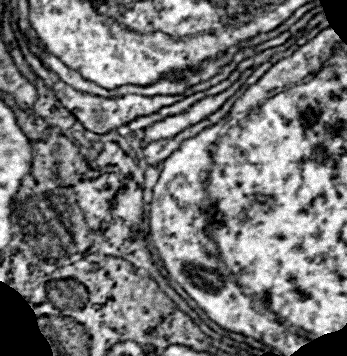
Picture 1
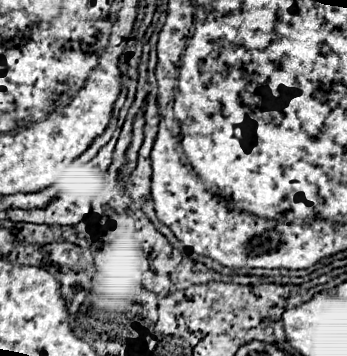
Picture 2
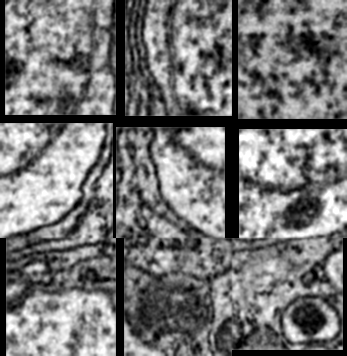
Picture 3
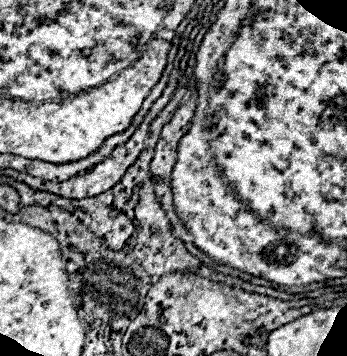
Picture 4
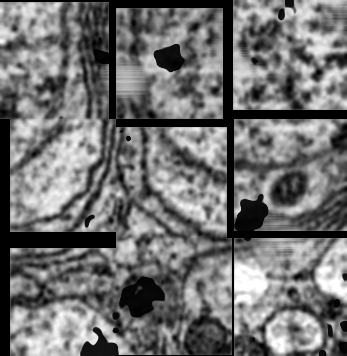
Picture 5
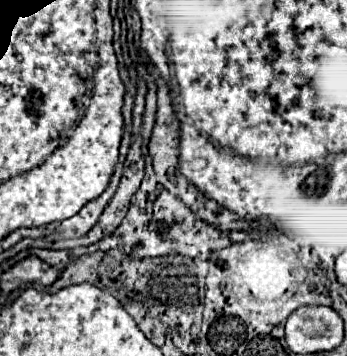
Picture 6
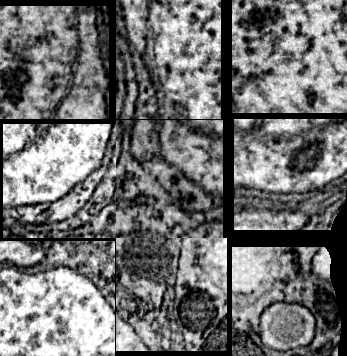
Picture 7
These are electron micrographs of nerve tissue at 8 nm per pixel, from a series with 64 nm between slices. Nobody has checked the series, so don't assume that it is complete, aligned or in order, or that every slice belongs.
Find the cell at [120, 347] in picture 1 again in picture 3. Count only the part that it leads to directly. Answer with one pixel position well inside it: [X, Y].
[310, 319]

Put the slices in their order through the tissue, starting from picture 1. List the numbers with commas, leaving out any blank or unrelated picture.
1, 2, 3, 4, 5, 6, 7

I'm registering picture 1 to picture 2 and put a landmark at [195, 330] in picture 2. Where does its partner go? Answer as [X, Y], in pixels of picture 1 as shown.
[101, 294]

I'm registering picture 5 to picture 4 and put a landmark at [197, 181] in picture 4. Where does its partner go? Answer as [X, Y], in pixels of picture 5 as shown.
[169, 182]

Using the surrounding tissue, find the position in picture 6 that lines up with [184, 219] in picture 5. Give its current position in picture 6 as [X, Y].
[211, 207]

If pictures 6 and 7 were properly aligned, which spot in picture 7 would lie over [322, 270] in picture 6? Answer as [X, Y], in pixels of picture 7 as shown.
[297, 266]

